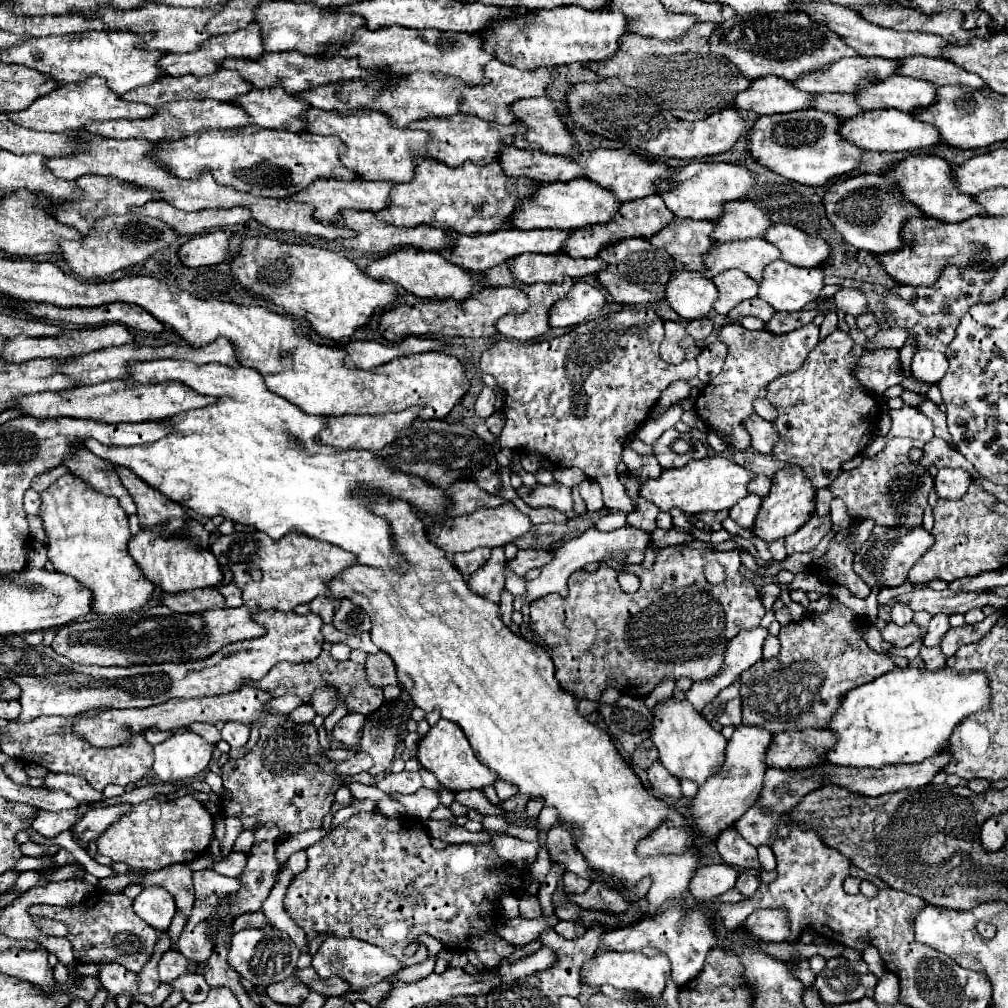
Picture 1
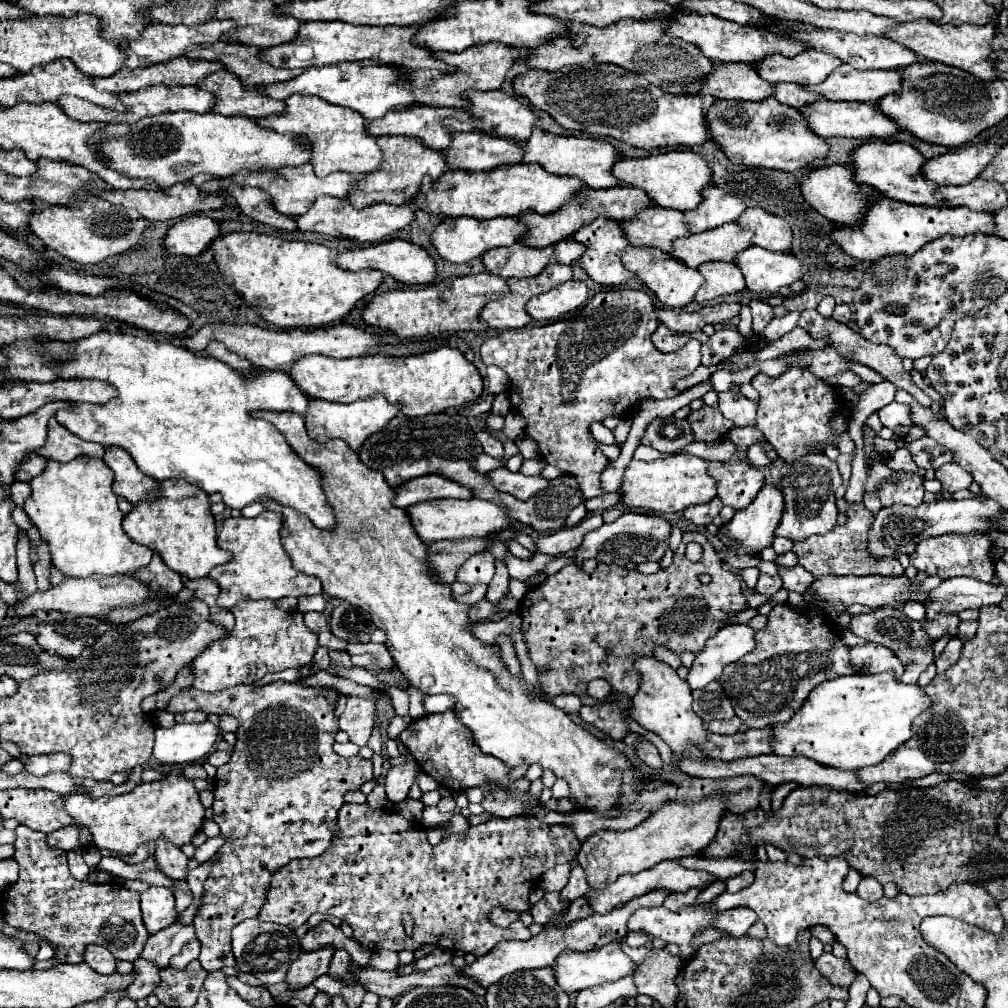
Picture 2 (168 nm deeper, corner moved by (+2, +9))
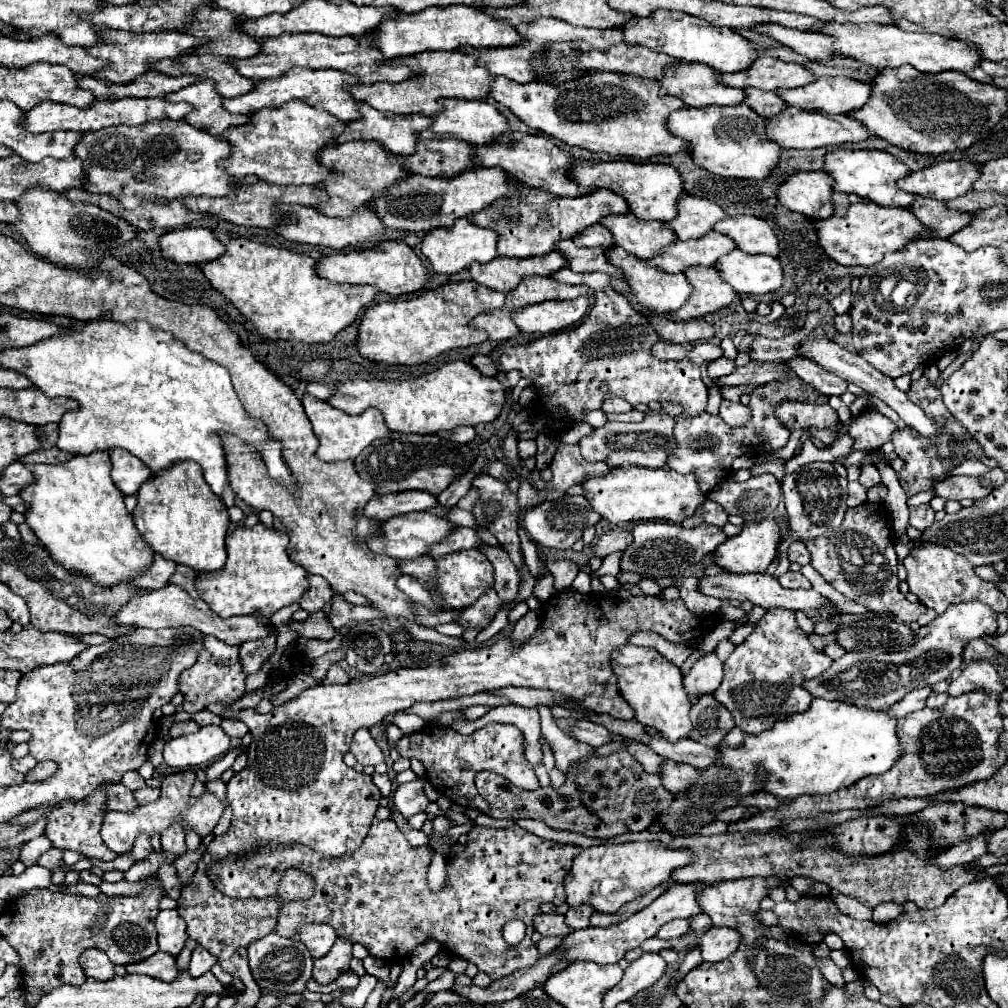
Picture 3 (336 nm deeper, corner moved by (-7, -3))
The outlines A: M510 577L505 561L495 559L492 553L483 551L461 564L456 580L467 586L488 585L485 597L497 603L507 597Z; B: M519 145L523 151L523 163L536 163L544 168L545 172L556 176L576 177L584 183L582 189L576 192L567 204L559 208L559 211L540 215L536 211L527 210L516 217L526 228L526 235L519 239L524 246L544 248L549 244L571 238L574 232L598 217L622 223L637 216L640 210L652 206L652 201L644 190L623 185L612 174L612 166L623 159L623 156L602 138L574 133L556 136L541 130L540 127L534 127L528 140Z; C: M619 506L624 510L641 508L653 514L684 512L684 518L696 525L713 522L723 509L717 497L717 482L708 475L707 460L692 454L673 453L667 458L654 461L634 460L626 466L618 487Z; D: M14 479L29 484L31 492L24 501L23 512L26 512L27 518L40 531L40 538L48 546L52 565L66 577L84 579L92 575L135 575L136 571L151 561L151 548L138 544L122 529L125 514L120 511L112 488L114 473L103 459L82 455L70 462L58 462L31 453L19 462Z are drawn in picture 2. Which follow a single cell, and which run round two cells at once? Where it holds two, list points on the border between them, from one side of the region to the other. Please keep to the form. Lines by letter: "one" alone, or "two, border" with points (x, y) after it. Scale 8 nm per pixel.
A: two, border (495, 559), (494, 572), (488, 584)
B: two, border (621, 184), (599, 188), (584, 185)
C: two, border (716, 497), (702, 504), (685, 507), (682, 510)
D: two, border (49, 459), (44, 469), (26, 482)

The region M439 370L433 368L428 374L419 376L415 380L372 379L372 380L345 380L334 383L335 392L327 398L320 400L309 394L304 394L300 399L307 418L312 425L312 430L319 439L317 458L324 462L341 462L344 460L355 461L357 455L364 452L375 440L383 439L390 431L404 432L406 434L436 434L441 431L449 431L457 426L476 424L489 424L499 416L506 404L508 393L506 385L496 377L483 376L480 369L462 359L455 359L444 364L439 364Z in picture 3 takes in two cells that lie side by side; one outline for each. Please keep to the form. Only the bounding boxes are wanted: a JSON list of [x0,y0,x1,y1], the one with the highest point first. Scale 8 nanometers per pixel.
[[327,359,508,435],[300,393,390,463]]

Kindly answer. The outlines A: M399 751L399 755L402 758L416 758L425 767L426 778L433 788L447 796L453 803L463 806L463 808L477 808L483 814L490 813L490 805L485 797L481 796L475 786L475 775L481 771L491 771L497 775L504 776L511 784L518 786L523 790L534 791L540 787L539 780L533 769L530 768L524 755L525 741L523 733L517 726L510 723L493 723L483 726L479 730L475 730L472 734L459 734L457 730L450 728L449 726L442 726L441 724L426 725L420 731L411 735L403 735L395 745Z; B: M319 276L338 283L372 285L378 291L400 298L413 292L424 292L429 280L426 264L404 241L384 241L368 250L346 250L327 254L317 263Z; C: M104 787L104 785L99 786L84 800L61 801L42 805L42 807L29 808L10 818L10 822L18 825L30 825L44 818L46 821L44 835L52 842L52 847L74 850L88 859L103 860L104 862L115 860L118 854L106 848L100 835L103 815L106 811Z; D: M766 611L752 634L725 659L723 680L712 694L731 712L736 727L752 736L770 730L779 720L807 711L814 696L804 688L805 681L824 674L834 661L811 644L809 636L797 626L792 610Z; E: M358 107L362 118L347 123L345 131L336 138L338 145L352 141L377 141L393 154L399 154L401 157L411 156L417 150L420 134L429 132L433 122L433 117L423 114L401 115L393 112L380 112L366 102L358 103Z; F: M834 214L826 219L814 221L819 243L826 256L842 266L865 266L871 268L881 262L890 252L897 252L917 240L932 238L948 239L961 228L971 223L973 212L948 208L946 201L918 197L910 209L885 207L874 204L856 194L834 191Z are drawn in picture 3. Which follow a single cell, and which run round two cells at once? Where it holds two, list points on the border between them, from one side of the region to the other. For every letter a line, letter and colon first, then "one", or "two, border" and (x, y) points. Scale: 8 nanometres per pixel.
A: one
B: one
C: one
D: one
E: one
F: two, border (910, 209), (929, 230), (929, 234), (932, 237)

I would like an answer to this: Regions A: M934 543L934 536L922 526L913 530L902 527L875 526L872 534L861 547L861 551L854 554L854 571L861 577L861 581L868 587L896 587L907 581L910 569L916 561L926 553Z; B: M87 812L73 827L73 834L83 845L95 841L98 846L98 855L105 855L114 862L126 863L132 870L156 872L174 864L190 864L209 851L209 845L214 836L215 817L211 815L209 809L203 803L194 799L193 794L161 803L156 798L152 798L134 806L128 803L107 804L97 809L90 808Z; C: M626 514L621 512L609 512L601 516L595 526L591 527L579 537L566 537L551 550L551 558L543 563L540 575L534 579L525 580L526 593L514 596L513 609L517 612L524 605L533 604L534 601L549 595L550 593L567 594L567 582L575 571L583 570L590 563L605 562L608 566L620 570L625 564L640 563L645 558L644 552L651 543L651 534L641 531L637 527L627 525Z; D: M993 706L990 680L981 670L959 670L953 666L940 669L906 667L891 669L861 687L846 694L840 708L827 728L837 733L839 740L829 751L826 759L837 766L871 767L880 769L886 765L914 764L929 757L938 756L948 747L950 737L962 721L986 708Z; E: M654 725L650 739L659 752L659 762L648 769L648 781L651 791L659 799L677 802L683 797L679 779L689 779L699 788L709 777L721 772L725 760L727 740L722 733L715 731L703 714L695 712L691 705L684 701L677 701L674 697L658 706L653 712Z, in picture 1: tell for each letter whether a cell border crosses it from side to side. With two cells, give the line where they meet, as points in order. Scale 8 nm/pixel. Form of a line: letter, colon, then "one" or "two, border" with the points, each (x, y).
A: one
B: two, border (133, 806), (110, 824), (95, 841)
C: two, border (626, 524), (606, 531), (602, 531), (595, 525)
D: one
E: two, border (658, 762), (668, 772), (678, 780)

